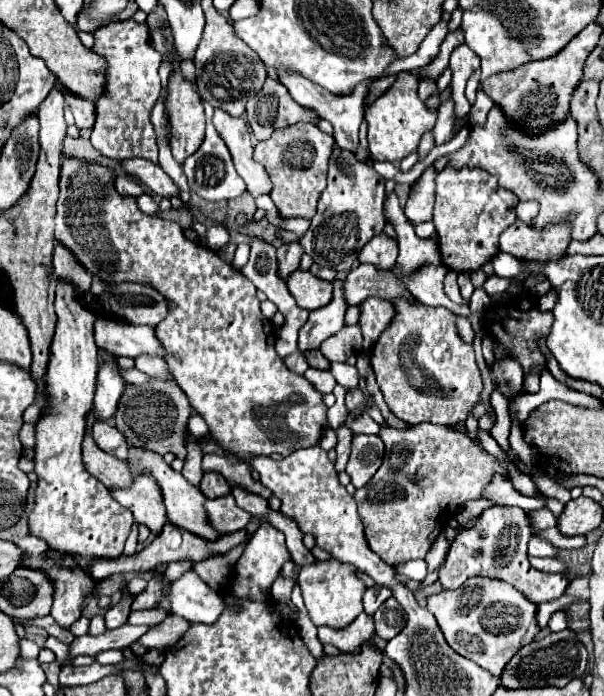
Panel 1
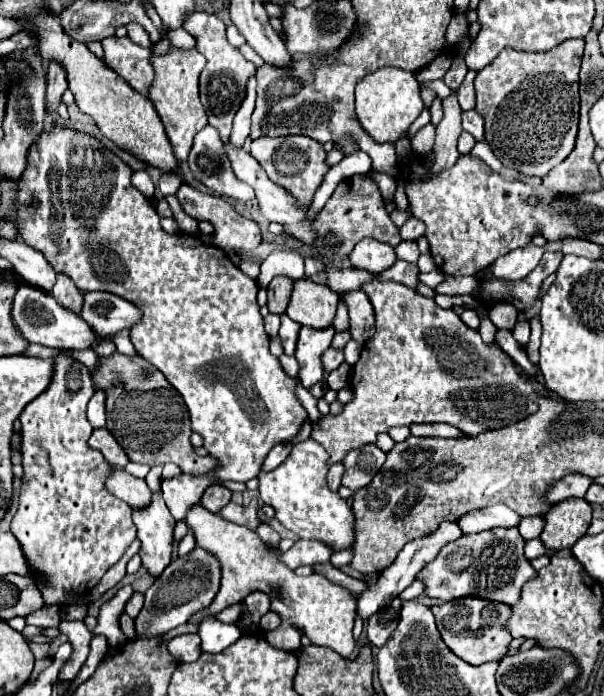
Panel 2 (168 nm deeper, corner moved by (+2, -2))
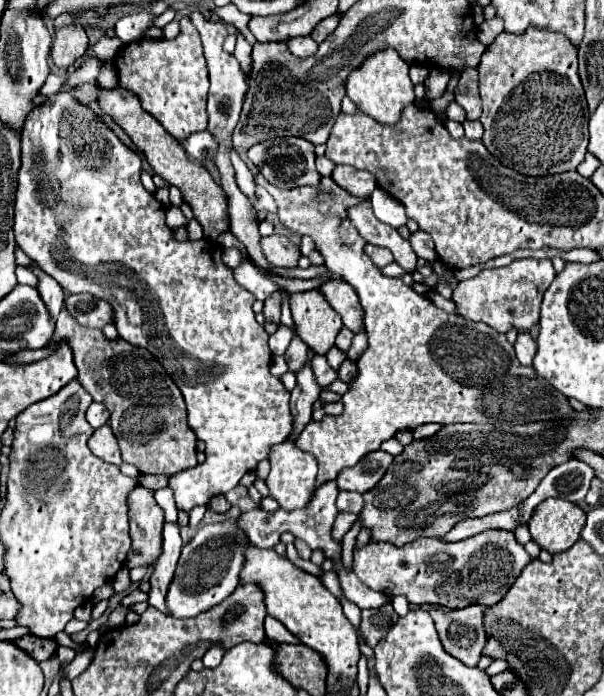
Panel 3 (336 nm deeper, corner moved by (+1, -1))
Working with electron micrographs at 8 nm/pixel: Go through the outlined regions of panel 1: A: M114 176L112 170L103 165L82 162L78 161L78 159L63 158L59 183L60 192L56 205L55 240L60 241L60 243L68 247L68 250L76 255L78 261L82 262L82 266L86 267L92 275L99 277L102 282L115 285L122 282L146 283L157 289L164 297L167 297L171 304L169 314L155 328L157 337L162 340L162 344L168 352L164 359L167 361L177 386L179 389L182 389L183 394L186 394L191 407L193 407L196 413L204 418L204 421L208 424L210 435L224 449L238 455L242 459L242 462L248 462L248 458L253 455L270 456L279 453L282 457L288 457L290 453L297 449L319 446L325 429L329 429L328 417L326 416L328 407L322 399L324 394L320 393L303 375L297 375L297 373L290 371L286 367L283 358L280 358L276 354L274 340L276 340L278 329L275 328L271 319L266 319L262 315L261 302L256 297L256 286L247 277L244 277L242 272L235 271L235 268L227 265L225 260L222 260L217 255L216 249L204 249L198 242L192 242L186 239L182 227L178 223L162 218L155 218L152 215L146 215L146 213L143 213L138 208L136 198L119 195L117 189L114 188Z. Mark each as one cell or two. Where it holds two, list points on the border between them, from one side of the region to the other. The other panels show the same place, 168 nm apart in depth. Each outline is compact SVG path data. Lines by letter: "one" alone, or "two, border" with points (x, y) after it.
A: one

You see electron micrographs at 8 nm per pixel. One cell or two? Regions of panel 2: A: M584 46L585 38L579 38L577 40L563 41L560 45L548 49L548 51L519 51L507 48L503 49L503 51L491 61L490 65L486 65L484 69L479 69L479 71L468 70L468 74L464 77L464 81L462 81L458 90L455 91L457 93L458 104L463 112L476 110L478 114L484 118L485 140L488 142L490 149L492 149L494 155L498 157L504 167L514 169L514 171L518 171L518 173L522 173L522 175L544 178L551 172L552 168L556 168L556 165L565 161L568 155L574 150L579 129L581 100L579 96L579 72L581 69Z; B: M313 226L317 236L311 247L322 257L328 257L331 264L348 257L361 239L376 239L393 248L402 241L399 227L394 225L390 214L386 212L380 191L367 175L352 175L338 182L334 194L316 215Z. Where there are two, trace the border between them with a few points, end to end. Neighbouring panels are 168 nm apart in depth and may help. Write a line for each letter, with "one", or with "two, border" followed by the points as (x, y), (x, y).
A: two, border (477, 71), (474, 78), (475, 109)
B: one

